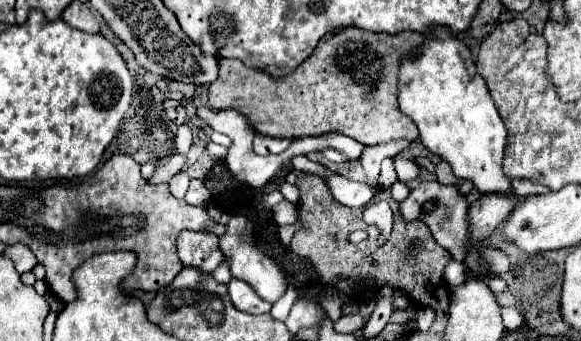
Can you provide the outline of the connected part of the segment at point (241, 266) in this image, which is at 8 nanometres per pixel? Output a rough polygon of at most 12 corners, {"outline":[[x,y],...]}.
{"outline":[[232,215],[220,249],[232,277],[266,303],[288,287],[286,273],[254,243],[238,241],[244,215]]}

